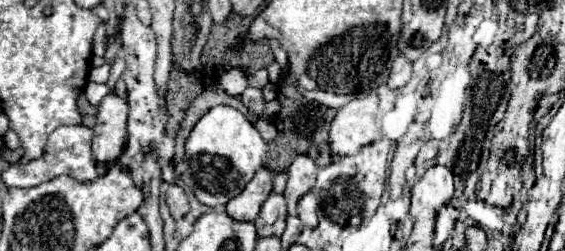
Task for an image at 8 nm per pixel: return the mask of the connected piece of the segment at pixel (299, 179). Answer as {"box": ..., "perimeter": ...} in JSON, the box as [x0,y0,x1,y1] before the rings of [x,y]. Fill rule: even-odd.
{"box":[284,154,318,214],"perimeter":[[[302,154],[302,156],[296,156],[294,162],[290,164],[288,168],[288,184],[286,184],[286,190],[284,190],[284,196],[286,196],[286,202],[288,202],[288,214],[296,214],[296,204],[298,200],[314,188],[316,184],[316,176],[318,176],[318,166],[316,162]]]}

